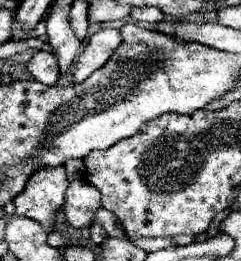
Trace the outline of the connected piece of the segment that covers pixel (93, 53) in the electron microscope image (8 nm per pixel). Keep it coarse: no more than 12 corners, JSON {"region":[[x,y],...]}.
{"region":[[118,29],[94,33],[76,59],[74,83],[82,83],[120,45]]}

